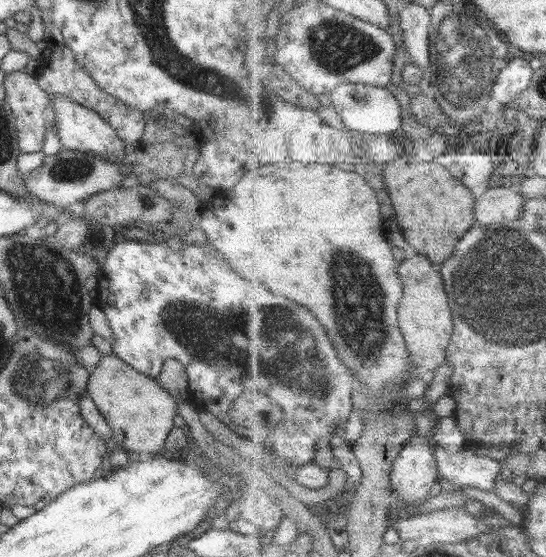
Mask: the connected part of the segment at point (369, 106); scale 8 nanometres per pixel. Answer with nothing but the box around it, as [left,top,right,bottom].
[329,82,404,136]

